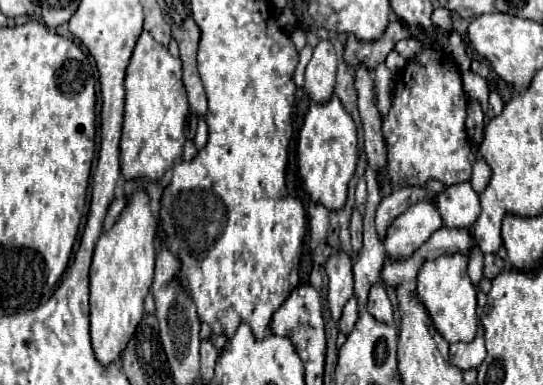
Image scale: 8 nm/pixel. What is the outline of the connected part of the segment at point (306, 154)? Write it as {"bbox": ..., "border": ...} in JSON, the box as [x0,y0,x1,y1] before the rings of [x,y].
{"bbox":[298,95,356,211],"border":[[[332,95],[328,103],[312,105],[304,117],[304,125],[298,135],[298,169],[310,201],[320,203],[330,211],[342,209],[348,197],[348,183],[356,171],[356,161],[356,125],[352,117],[344,111],[340,99]]]}

